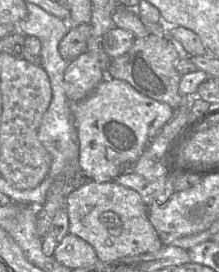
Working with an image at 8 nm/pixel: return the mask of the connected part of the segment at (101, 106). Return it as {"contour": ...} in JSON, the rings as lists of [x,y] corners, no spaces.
{"contour":[[[107,77],[84,99],[70,103],[79,141],[79,167],[92,180],[102,183],[129,171],[175,110],[139,93],[124,80]]]}

